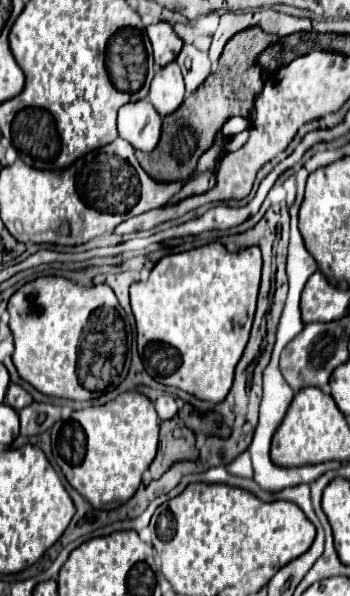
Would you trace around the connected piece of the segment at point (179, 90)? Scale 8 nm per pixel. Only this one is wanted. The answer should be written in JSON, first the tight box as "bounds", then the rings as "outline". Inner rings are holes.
{"bounds":[148,61,184,117],"outline":[[[172,61],[166,67],[162,67],[150,85],[148,101],[154,105],[154,109],[166,117],[174,113],[182,101],[184,101],[184,81],[178,65]]]}

